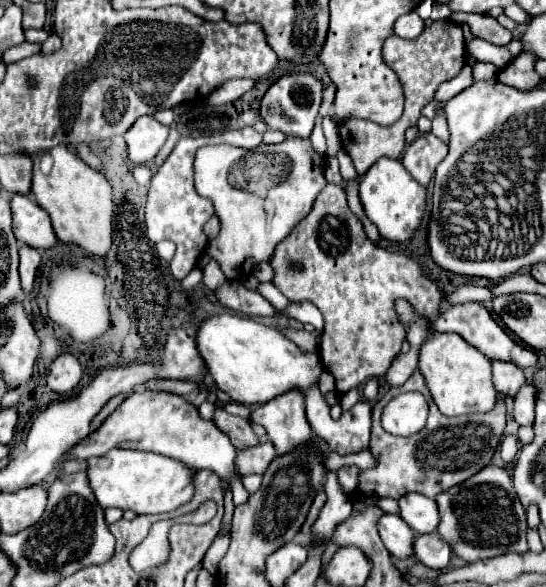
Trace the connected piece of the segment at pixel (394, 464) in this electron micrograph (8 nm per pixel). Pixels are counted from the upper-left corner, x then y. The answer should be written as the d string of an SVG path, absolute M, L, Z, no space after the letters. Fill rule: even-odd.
M416 369L412 373L412 377L402 385L402 387L396 387L396 389L388 389L372 407L372 439L370 439L370 451L372 455L378 459L378 465L374 469L368 469L368 471L362 471L360 473L360 485L358 485L358 495L362 497L390 497L390 495L406 495L408 491L416 491L416 493L422 493L430 499L434 499L438 493L450 489L452 485L458 485L462 481L466 481L468 477L476 475L480 469L484 469L486 465L490 465L494 453L496 453L496 447L500 443L500 435L504 433L504 427L506 427L506 405L504 405L504 393L498 393L498 403L494 405L492 411L488 413L472 413L472 415L460 415L460 417L444 417L438 409L436 409L436 403L432 401L430 397L430 391L424 383L424 377L422 373ZM408 391L420 391L426 399L428 399L428 405L430 405L430 415L428 415L428 423L422 431L418 431L416 435L412 437L394 437L390 433L386 433L380 425L380 415L382 415L382 409L386 407L386 403L390 399L394 399L396 395L400 393L408 393Z

